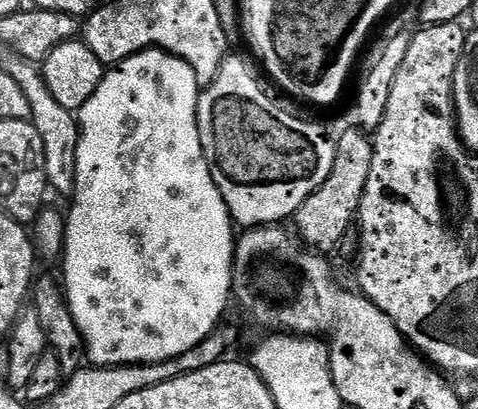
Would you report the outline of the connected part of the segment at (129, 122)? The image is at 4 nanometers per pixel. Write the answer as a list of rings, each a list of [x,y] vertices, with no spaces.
[[[144,50],[111,67],[105,73],[102,84],[98,84],[98,92],[94,92],[94,96],[90,96],[90,100],[86,100],[86,104],[78,112],[80,139],[76,157],[76,192],[70,198],[72,211],[67,211],[66,214],[68,231],[62,259],[62,286],[66,291],[68,307],[74,316],[74,324],[78,324],[78,332],[82,332],[84,337],[87,361],[93,366],[129,366],[182,356],[182,352],[192,351],[221,325],[223,318],[220,317],[232,298],[232,258],[236,255],[237,235],[232,234],[232,213],[222,200],[222,192],[218,192],[218,184],[214,184],[214,176],[202,148],[196,119],[201,93],[202,87],[194,76],[194,68],[190,68],[186,60],[176,58],[164,50]]]

